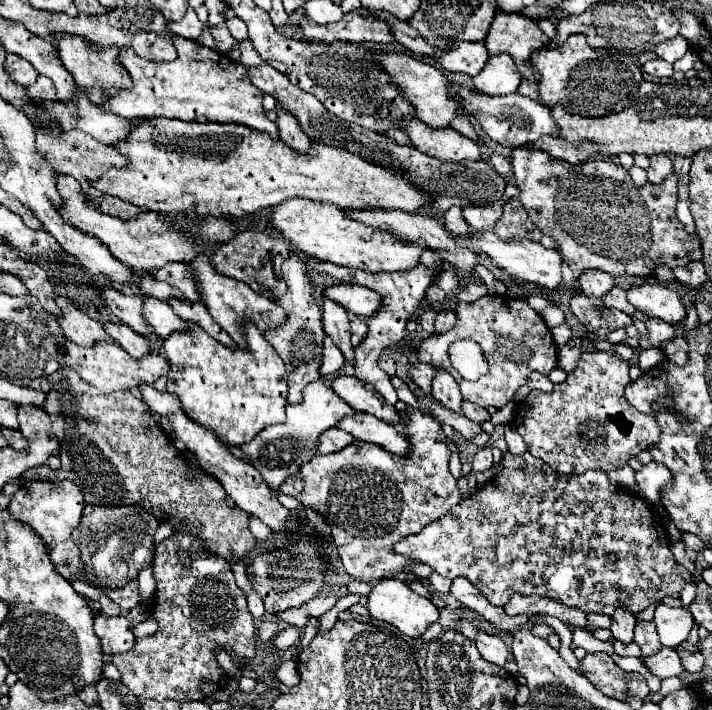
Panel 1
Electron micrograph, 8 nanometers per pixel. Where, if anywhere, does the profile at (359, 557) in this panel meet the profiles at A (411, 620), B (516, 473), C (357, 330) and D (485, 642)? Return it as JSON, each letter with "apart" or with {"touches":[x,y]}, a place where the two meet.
{"A":{"touches":[386,577]},"B":{"touches":[420,531]},"C":"apart","D":"apart"}

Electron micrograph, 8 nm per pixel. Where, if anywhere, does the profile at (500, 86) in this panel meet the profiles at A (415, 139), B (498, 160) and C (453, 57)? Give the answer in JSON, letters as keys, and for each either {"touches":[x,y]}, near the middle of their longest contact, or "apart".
{"A":"apart","B":"apart","C":{"touches":[483,67]}}

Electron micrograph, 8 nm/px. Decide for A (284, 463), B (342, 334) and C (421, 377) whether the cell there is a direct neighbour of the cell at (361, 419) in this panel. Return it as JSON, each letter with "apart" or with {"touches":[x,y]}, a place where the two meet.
{"A":{"touches":[345,417]},"B":"apart","C":"apart"}

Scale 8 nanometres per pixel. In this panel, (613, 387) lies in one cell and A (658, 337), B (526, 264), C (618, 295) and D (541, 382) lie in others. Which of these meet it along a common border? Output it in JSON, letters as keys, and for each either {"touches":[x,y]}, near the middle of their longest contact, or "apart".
{"A":"apart","B":"apart","C":"apart","D":{"touches":[544,391]}}

